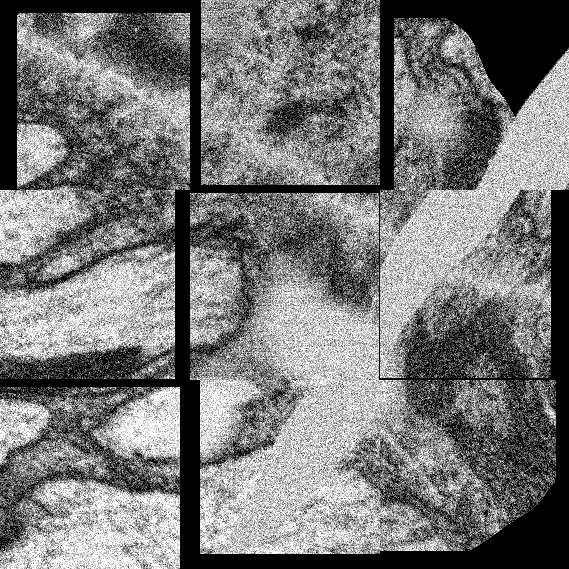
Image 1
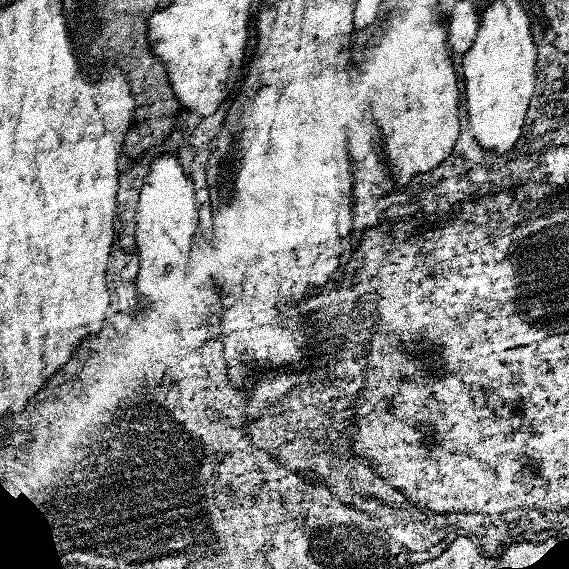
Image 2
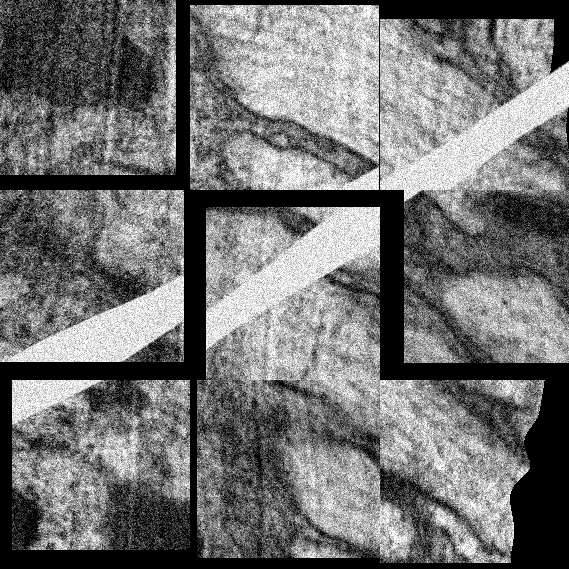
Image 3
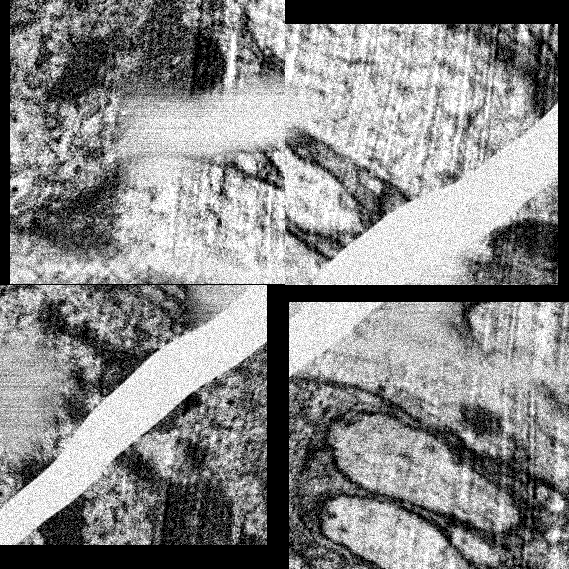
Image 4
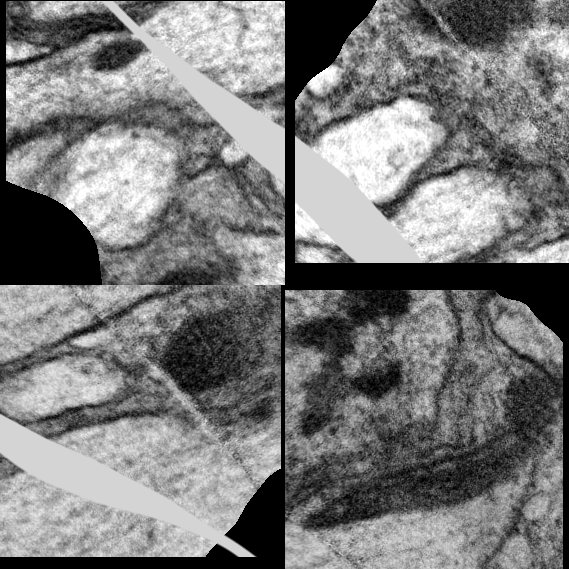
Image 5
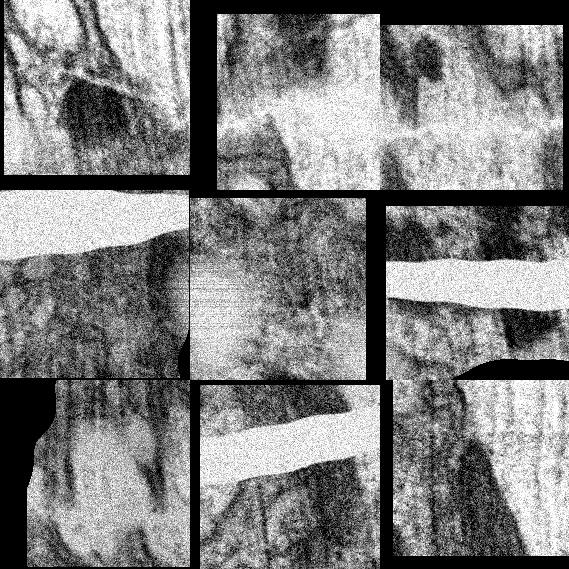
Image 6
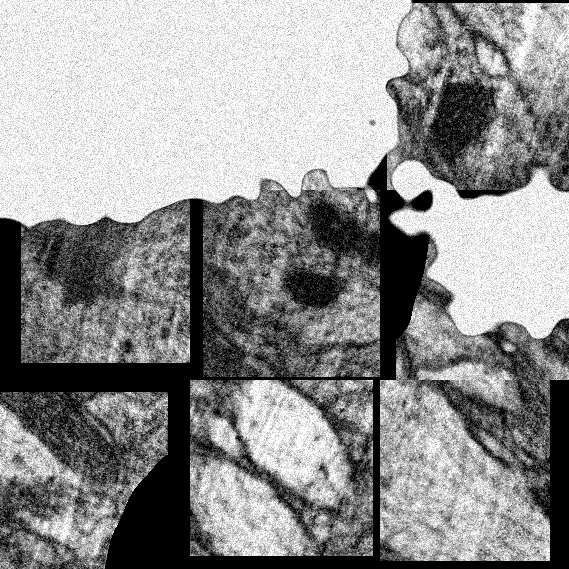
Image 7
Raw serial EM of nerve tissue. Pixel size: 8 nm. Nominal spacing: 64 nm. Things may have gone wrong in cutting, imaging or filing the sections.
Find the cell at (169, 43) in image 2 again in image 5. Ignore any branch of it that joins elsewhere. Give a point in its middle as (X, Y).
(117, 185)

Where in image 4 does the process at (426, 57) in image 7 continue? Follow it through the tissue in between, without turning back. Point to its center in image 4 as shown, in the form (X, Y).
(312, 197)

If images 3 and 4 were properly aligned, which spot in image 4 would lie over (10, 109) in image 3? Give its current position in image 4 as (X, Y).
(78, 123)

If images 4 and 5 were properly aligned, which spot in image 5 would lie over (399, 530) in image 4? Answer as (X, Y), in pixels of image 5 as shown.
(370, 175)

